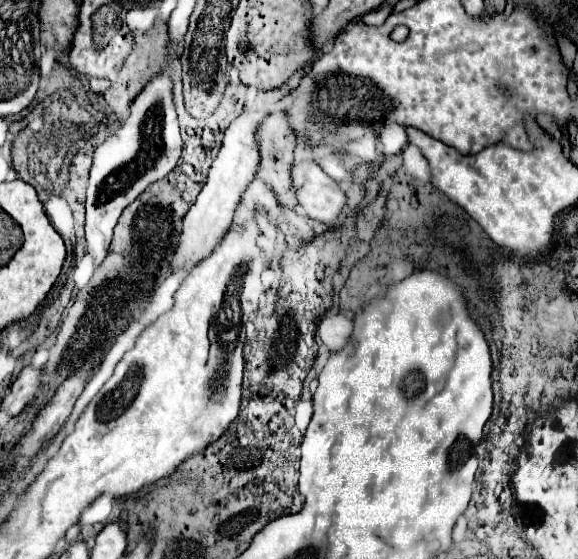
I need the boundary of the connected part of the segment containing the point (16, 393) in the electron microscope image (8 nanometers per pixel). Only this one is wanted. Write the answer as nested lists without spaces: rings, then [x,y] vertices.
[[[27,365],[19,373],[15,383],[11,385],[11,393],[3,399],[3,407],[9,413],[9,417],[15,417],[17,413],[21,413],[35,399],[35,393],[41,385],[41,375],[43,375],[43,369],[35,369],[31,365]]]

